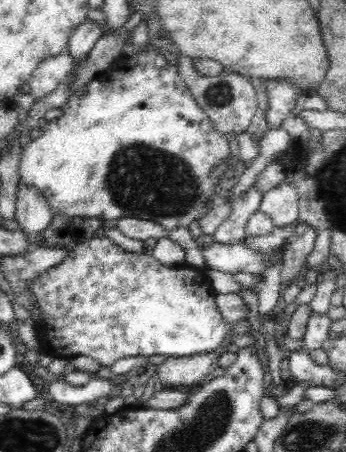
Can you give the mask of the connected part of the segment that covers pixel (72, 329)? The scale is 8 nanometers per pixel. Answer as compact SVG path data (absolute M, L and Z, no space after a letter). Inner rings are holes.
M103 235L77 244L64 263L57 264L30 280L26 288L32 307L38 313L40 350L55 362L75 356L94 358L98 364L111 367L120 358L130 356L187 357L206 351L222 350L222 342L231 330L214 303L215 292L204 270L168 266L147 253L122 249Z

